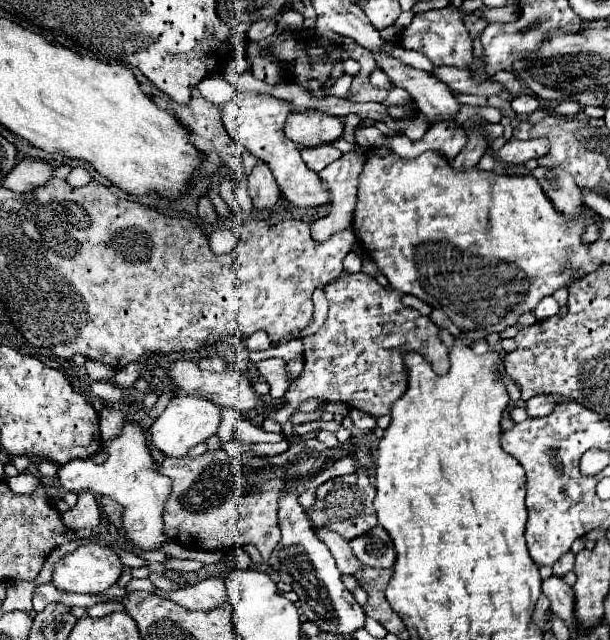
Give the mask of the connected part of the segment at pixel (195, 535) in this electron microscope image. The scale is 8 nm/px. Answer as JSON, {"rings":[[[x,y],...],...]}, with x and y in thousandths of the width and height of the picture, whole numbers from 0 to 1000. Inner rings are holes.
{"rings":[[[493,686],[451,717],[395,714],[382,717],[366,702],[339,705],[330,714],[270,717],[257,736],[284,752],[280,773],[267,795],[270,836],[320,861],[352,861],[379,852],[411,848],[425,858],[431,880],[425,889],[441,889],[434,880],[461,842],[454,820],[454,783],[464,767],[497,770],[520,764],[526,755],[582,739],[582,711],[562,698],[536,702],[523,689]]]}

